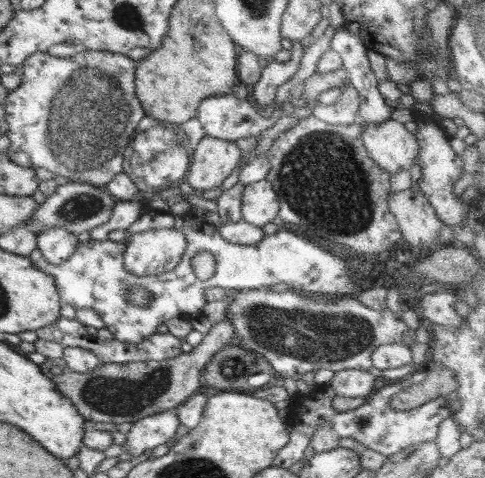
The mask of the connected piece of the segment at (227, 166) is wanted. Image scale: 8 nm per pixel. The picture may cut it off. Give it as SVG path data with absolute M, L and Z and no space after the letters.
M206 135L194 148L194 161L187 172L187 184L202 192L221 186L240 164L240 153L234 141Z

